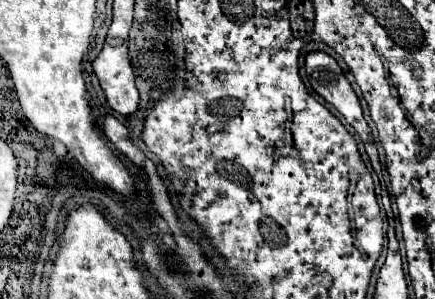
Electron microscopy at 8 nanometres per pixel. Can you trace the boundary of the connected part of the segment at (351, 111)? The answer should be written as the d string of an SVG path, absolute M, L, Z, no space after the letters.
M321 50L309 52L307 58L305 58L305 72L307 72L309 84L313 86L313 90L315 90L325 102L333 104L333 106L339 110L339 114L341 114L341 116L355 128L355 132L361 136L361 140L363 140L363 144L365 144L365 150L367 150L367 154L369 154L369 160L371 160L371 164L373 164L373 170L379 174L379 172L381 172L381 164L379 164L377 148L375 148L375 144L373 144L371 128L369 128L369 124L365 122L363 112L361 112L361 104L359 104L359 100L357 100L357 96L355 96L351 84L349 84L347 78L343 76L339 64L335 62L335 58L331 58L329 54L325 54L325 52L321 52Z

